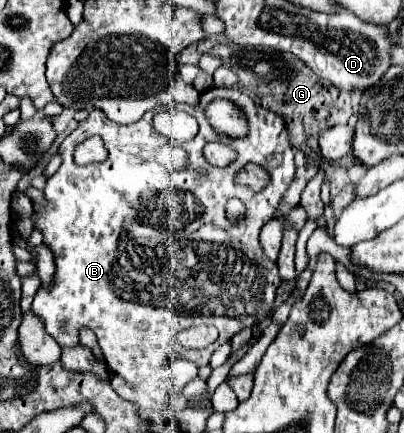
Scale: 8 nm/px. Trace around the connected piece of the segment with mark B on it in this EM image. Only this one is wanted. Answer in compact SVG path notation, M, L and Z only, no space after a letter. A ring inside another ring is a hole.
M211 88L203 92L199 104L189 108L189 112L199 122L199 134L191 142L187 142L187 146L183 146L189 152L191 166L181 172L155 172L155 156L159 148L167 144L167 138L159 136L153 130L153 112L147 112L135 124L121 126L111 122L103 110L91 110L87 120L83 120L61 142L59 154L63 156L63 164L47 180L47 186L43 190L45 202L35 202L33 226L43 234L43 244L47 244L55 256L55 274L51 284L37 290L33 298L33 314L37 314L37 318L43 322L45 332L53 336L63 348L79 346L79 330L91 328L97 336L101 350L105 352L109 370L125 378L125 382L133 388L141 384L141 370L145 380L151 370L161 366L163 358L167 358L179 348L175 344L175 336L189 326L213 324L219 328L219 338L209 348L193 352L193 362L197 366L209 364L209 356L213 354L213 350L217 350L223 342L231 340L233 334L247 326L255 326L257 322L263 322L267 318L275 300L277 286L281 284L277 266L263 254L259 246L259 226L273 218L295 174L293 150L283 118L273 114L271 110L257 106L249 96L233 88ZM203 96L229 96L229 100L245 112L249 124L247 134L235 140L215 132L203 112ZM93 134L99 134L103 138L109 156L101 164L77 166L73 162L73 150ZM215 140L233 144L233 148L237 150L239 158L229 168L219 170L205 162L203 146ZM245 164L257 164L269 174L269 184L265 190L255 194L249 186L235 184L235 174ZM229 198L239 198L245 204L245 220L239 224L231 224L227 220L225 204ZM205 224L213 226L213 238L207 238L211 234L205 232L201 238L201 228Z

